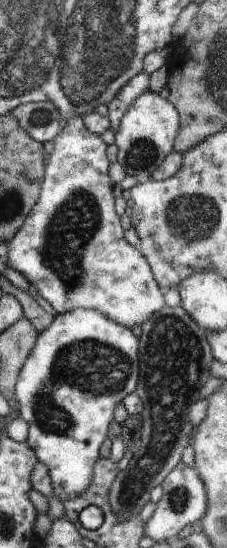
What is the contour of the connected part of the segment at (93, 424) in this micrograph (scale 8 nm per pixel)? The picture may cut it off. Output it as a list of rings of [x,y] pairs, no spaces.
[[[78,309],[71,313],[58,314],[49,328],[40,334],[40,340],[37,342],[36,348],[33,350],[32,356],[28,359],[24,370],[21,372],[20,380],[16,389],[16,398],[20,403],[20,416],[27,420],[30,425],[30,438],[28,444],[36,451],[40,462],[49,466],[50,474],[56,488],[56,495],[60,497],[62,502],[75,499],[80,495],[86,494],[95,483],[96,467],[101,459],[101,448],[107,442],[111,424],[115,420],[115,412],[119,408],[119,404],[138,391],[140,386],[141,360],[140,360],[140,342],[142,338],[137,338],[137,334],[126,325],[111,319],[107,314],[98,309]]]

